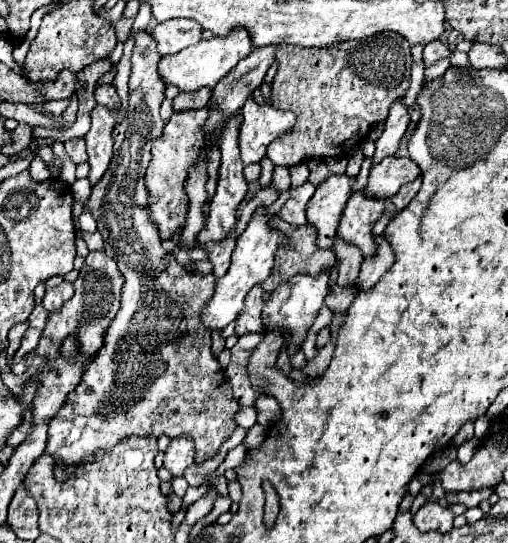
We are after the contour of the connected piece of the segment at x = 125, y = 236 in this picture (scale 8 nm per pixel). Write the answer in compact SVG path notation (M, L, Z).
M136 32L134 40L136 40L136 46L134 46L134 52L132 52L132 58L130 58L130 62L132 62L132 74L130 74L130 110L128 110L128 116L124 118L124 122L122 122L118 128L114 128L114 158L112 158L112 164L110 164L108 172L102 176L100 184L92 186L92 196L90 196L90 200L88 200L86 204L80 204L80 202L74 204L74 210L76 210L74 214L80 214L82 208L86 208L88 212L92 212L92 216L94 216L96 222L98 222L98 232L100 232L102 238L104 238L104 252L106 252L110 258L116 258L118 270L124 274L126 282L124 282L124 288L122 288L122 308L120 308L120 312L116 314L116 318L112 320L112 324L110 324L110 328L108 328L108 332L106 332L106 342L104 342L104 346L100 348L100 352L94 356L94 360L90 362L88 370L84 372L84 380L82 380L80 388L76 388L76 392L72 392L72 396L68 398L68 404L64 404L64 408L60 408L58 416L52 420L52 424L50 424L50 428L48 428L48 436L50 436L50 438L48 438L48 444L46 444L46 452L48 452L56 462L62 462L64 466L88 462L88 460L92 460L92 456L94 456L94 452L96 452L98 448L108 450L108 448L112 448L114 444L118 444L124 436L132 436L132 434L134 434L134 436L162 436L162 434L166 434L168 438L176 438L176 436L180 436L180 434L190 434L190 436L194 438L194 444L196 445L196 464L200 464L200 462L208 460L210 456L214 456L214 454L218 452L218 448L222 446L222 442L232 434L232 430L236 428L234 416L236 416L236 412L238 412L238 408L240 408L240 404L232 398L230 384L228 384L228 380L224 378L224 372L222 372L218 360L216 360L216 358L212 356L212 352L210 352L210 344L212 344L210 334L208 334L206 328L200 324L200 308L204 308L204 304L208 304L208 300L212 298L216 278L214 278L212 274L198 274L198 272L196 272L196 274L190 274L190 272L186 272L184 266L180 266L172 254L164 252L164 248L162 248L162 244L160 244L158 228L148 220L148 190L144 188L144 170L140 172L142 166L138 166L138 164L148 164L148 162L150 162L150 144L152 144L154 138L158 138L158 136L162 134L162 128L164 128L164 126L162 126L164 120L160 118L160 112L158 112L162 100L164 100L164 82L160 80L160 74L158 74L158 62L160 62L162 56L160 56L160 52L156 50L156 42L154 42L154 38L152 38L148 32Z

